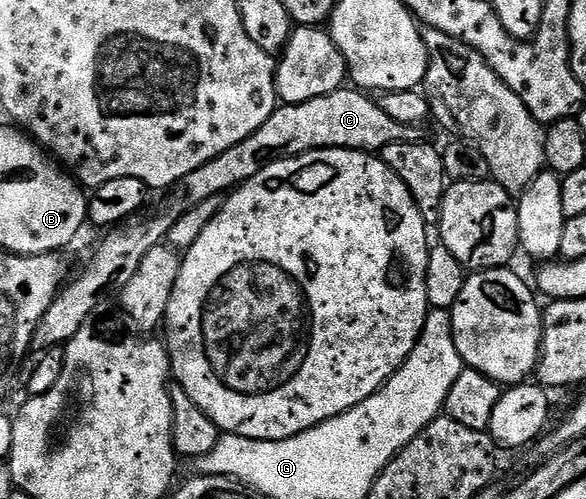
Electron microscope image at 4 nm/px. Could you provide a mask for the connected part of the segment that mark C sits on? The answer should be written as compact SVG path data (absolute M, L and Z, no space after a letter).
M351 86L338 88L333 94L321 98L309 98L309 102L300 104L280 103L273 114L265 122L265 126L257 126L245 142L237 142L237 146L229 146L225 154L217 154L205 166L193 170L181 181L181 189L187 195L187 201L175 200L171 204L171 213L155 212L144 220L132 219L114 230L100 242L91 261L83 268L83 273L75 281L64 283L53 298L49 310L45 310L45 318L37 322L31 339L31 352L42 354L54 348L63 348L81 330L85 318L89 314L100 311L106 296L122 294L125 286L129 286L133 274L137 274L145 254L153 250L153 246L166 241L173 217L180 216L185 209L197 206L197 202L205 202L205 198L213 198L230 193L240 184L249 182L249 178L257 175L265 166L278 160L288 160L318 148L348 148L354 152L368 154L382 153L385 146L393 142L417 142L423 140L424 129L419 126L405 126L401 122L393 122L385 110L370 95Z

